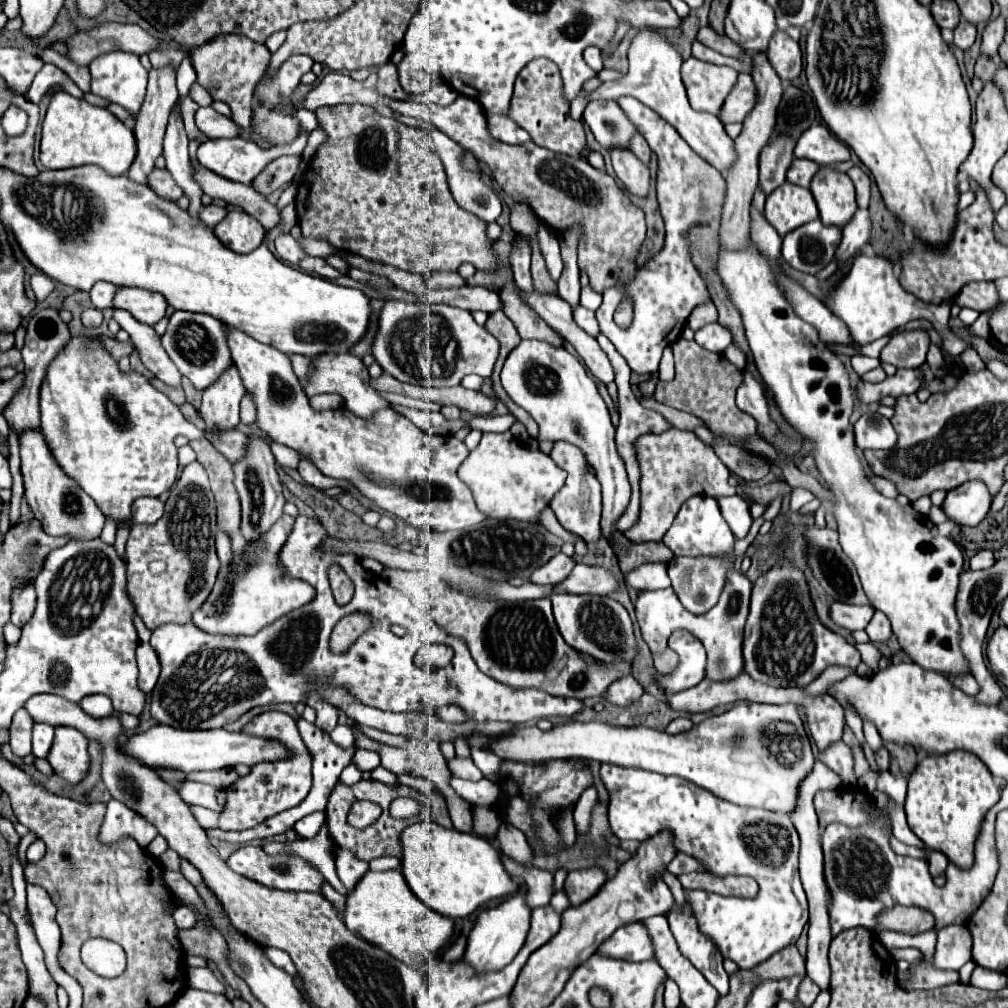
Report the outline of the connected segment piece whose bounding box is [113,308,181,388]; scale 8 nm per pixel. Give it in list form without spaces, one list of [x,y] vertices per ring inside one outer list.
[[[113,308],[113,320],[117,320],[119,326],[131,336],[131,342],[139,352],[141,362],[153,376],[163,380],[167,386],[173,388],[181,386],[181,374],[173,366],[171,358],[165,354],[165,348],[161,346],[161,338],[153,330],[153,326],[137,322],[127,310],[121,308]]]

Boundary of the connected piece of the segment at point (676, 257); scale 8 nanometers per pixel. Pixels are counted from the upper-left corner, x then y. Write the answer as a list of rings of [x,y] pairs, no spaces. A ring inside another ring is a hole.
[[[631,96],[619,98],[617,104],[625,110],[629,120],[639,128],[639,132],[649,142],[649,148],[657,154],[657,162],[659,162],[659,168],[657,168],[657,198],[659,198],[661,214],[663,214],[663,220],[665,220],[665,244],[653,258],[649,258],[641,268],[637,268],[631,282],[617,282],[615,286],[605,288],[603,304],[597,310],[597,322],[599,322],[601,332],[615,344],[619,354],[627,360],[631,370],[635,370],[637,374],[655,374],[659,370],[659,360],[661,360],[663,348],[669,346],[675,340],[675,336],[681,334],[691,310],[697,304],[703,304],[703,302],[709,300],[707,286],[699,278],[699,272],[695,270],[695,266],[691,262],[689,244],[687,244],[685,234],[693,224],[707,224],[707,222],[713,222],[713,220],[721,218],[721,208],[723,208],[723,200],[725,200],[725,180],[713,166],[709,166],[703,158],[699,158],[687,146],[687,142],[677,134],[677,130],[669,122],[665,122],[657,112],[653,112],[651,108],[647,108],[645,104],[641,104],[639,100],[635,100]],[[625,298],[631,300],[633,322],[631,322],[629,328],[619,328],[613,320],[613,314]]]

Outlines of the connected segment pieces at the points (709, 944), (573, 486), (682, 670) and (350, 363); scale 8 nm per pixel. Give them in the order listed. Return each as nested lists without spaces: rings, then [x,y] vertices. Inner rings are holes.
[[[687,900],[683,910],[669,910],[667,920],[681,954],[717,988],[719,994],[727,994],[729,974],[723,970],[723,956],[715,942],[697,928],[697,918],[693,914],[691,902]]]
[[[559,440],[559,442],[553,444],[553,450],[551,450],[549,456],[563,470],[569,472],[565,486],[551,500],[551,508],[557,516],[557,520],[561,522],[561,526],[565,530],[579,534],[585,542],[597,542],[599,536],[601,536],[601,528],[599,528],[599,520],[601,520],[601,484],[597,482],[595,474],[591,474],[589,462],[587,462],[583,450],[579,450],[575,444]]]
[[[675,630],[669,636],[669,648],[681,658],[677,672],[671,676],[657,676],[657,684],[669,694],[669,690],[685,690],[706,677],[706,651],[696,637],[687,630]]]
[[[321,354],[321,358],[313,358],[313,368],[315,372],[307,386],[309,398],[323,392],[335,392],[343,396],[345,408],[363,420],[373,418],[383,408],[389,408],[389,402],[381,396],[381,392],[371,386],[371,376],[367,372],[367,366],[361,362],[361,358],[353,354]]]

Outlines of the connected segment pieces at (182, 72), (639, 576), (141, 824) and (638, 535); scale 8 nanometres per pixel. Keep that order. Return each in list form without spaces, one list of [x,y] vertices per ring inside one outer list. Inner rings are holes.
[[[184,58],[178,68],[176,85],[179,86],[179,98],[177,100],[177,114],[181,114],[181,101],[189,93],[191,85],[197,79],[197,75],[188,58]]]
[[[653,562],[641,564],[631,572],[623,574],[623,586],[635,590],[661,590],[669,588],[671,580],[667,576],[667,562]]]
[[[111,798],[101,826],[101,842],[115,842],[121,836],[133,836],[139,846],[149,846],[149,842],[157,836],[157,828],[123,802]]]
[[[669,428],[661,434],[643,434],[635,442],[637,462],[641,466],[641,510],[637,522],[623,532],[631,542],[659,542],[669,530],[681,504],[697,494],[707,494],[713,498],[733,496],[735,488],[727,482],[729,468],[713,454],[713,448],[699,440],[689,430]]]

